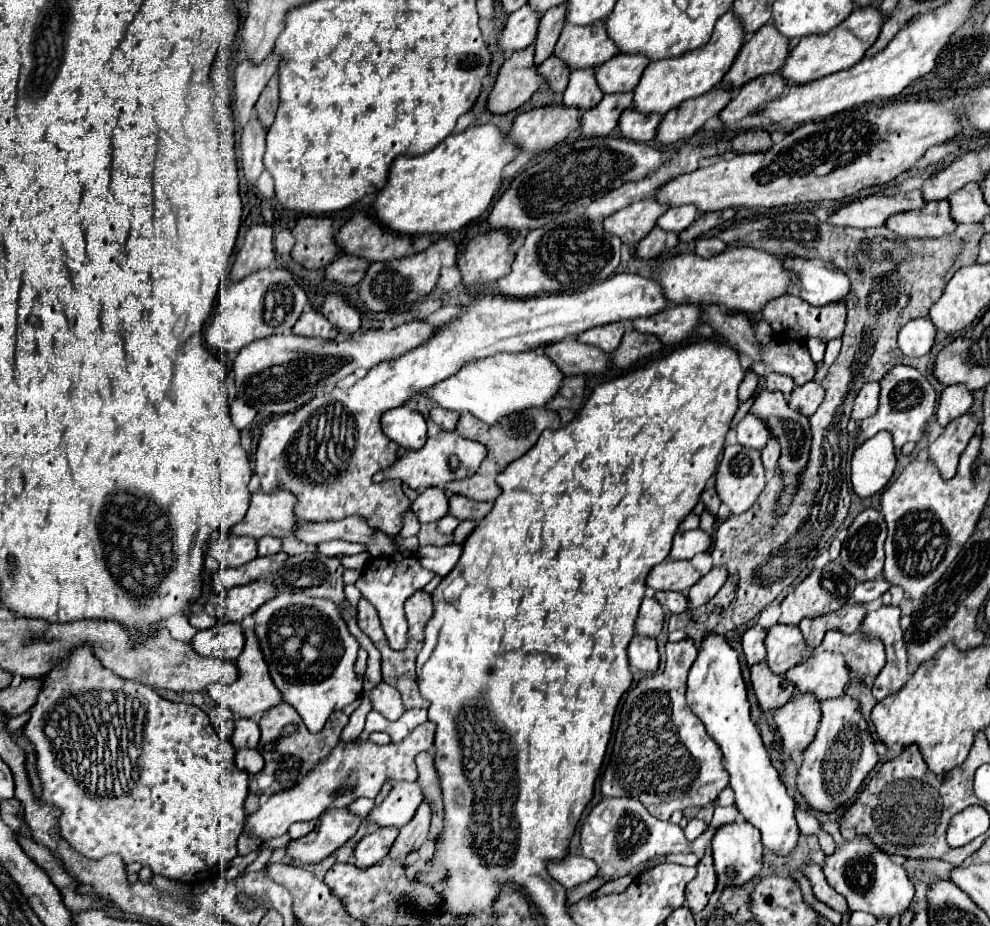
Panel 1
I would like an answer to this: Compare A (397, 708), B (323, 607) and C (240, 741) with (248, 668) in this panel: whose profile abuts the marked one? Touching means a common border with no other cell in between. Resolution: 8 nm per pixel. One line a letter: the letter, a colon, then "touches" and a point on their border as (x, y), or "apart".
A: apart
B: touches (267, 666)
C: touches (248, 719)

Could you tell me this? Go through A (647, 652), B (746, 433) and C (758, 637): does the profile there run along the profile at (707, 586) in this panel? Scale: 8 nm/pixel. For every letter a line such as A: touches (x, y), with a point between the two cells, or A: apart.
A: apart
B: apart
C: apart

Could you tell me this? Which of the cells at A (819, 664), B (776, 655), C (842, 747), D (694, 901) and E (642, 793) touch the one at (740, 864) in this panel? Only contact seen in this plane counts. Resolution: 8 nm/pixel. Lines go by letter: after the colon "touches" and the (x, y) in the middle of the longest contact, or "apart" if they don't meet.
A: apart
B: apart
C: apart
D: touches (713, 864)
E: apart

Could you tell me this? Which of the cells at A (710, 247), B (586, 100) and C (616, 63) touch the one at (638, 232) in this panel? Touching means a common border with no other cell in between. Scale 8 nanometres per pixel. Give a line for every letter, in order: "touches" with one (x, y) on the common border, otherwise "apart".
A: apart
B: apart
C: apart

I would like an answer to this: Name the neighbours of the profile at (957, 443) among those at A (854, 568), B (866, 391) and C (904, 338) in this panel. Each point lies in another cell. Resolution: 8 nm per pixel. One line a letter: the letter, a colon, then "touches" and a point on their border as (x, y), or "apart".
A: apart
B: apart
C: apart

